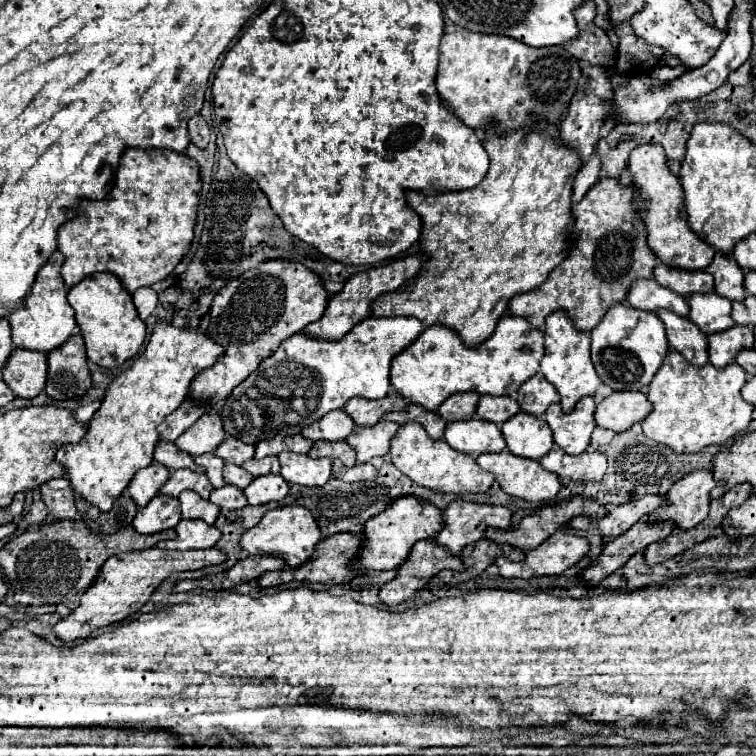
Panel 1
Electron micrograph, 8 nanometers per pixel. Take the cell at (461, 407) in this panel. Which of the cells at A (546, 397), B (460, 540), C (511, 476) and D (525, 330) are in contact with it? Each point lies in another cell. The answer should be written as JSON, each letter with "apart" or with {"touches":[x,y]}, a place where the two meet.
{"A":"apart","B":"apart","C":"apart","D":{"touches":[458,393]}}

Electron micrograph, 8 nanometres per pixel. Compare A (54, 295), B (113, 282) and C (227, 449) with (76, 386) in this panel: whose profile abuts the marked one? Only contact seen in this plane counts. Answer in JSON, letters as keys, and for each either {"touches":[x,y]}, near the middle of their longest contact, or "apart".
{"A":{"touches":[63,343]},"B":{"touches":[84,344]},"C":"apart"}

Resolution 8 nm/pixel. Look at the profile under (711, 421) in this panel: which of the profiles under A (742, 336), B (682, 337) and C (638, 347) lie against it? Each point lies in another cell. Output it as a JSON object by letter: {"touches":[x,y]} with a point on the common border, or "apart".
{"A":{"touches":[720,368]},"B":{"touches":[686,360]},"C":{"touches":[658,370]}}

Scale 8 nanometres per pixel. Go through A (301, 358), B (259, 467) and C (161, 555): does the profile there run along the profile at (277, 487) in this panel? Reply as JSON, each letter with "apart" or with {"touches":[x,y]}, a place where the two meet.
{"A":"apart","B":{"touches":[267,473]},"C":"apart"}

